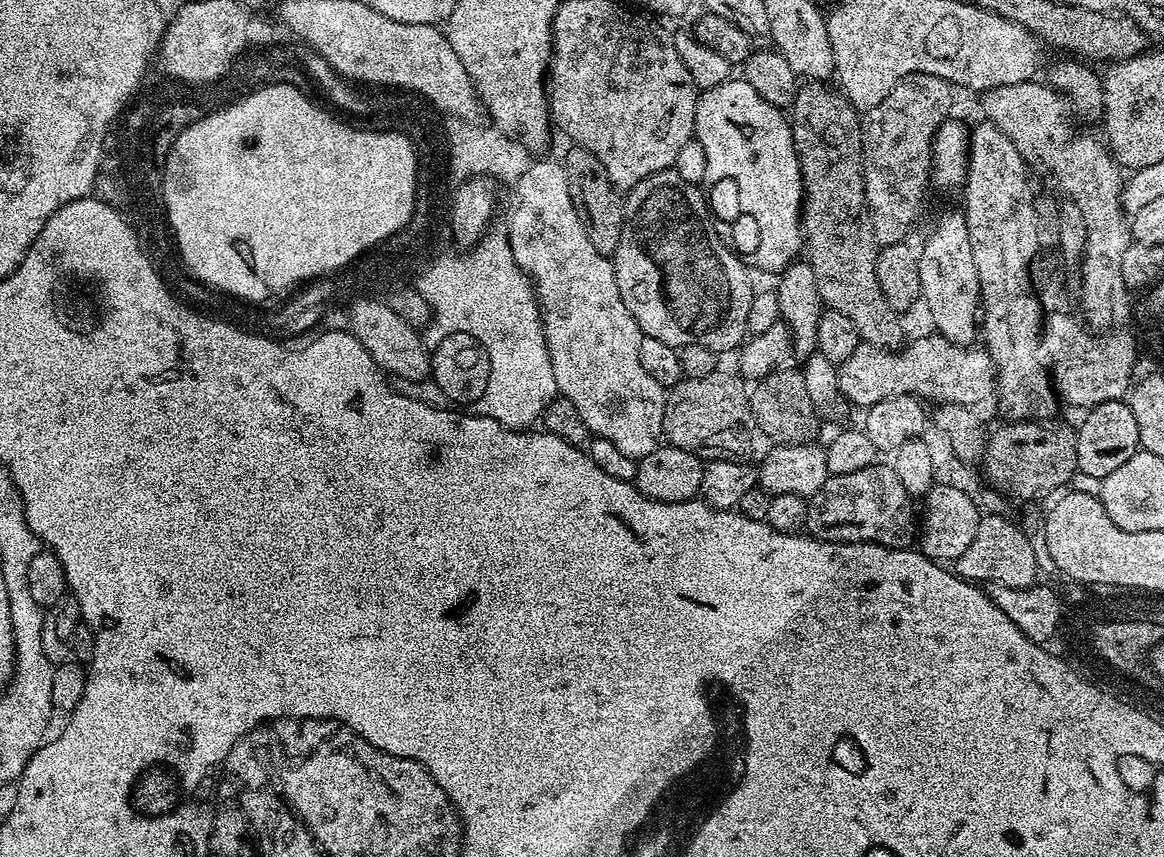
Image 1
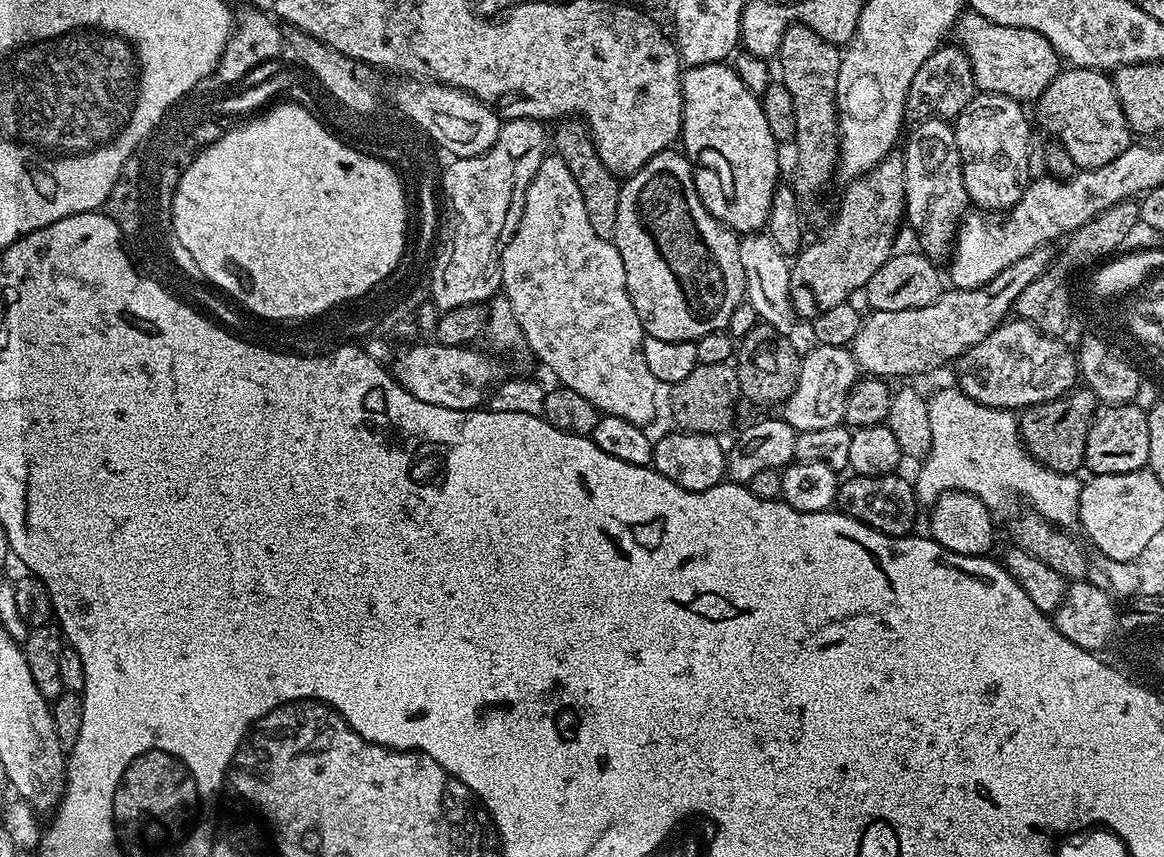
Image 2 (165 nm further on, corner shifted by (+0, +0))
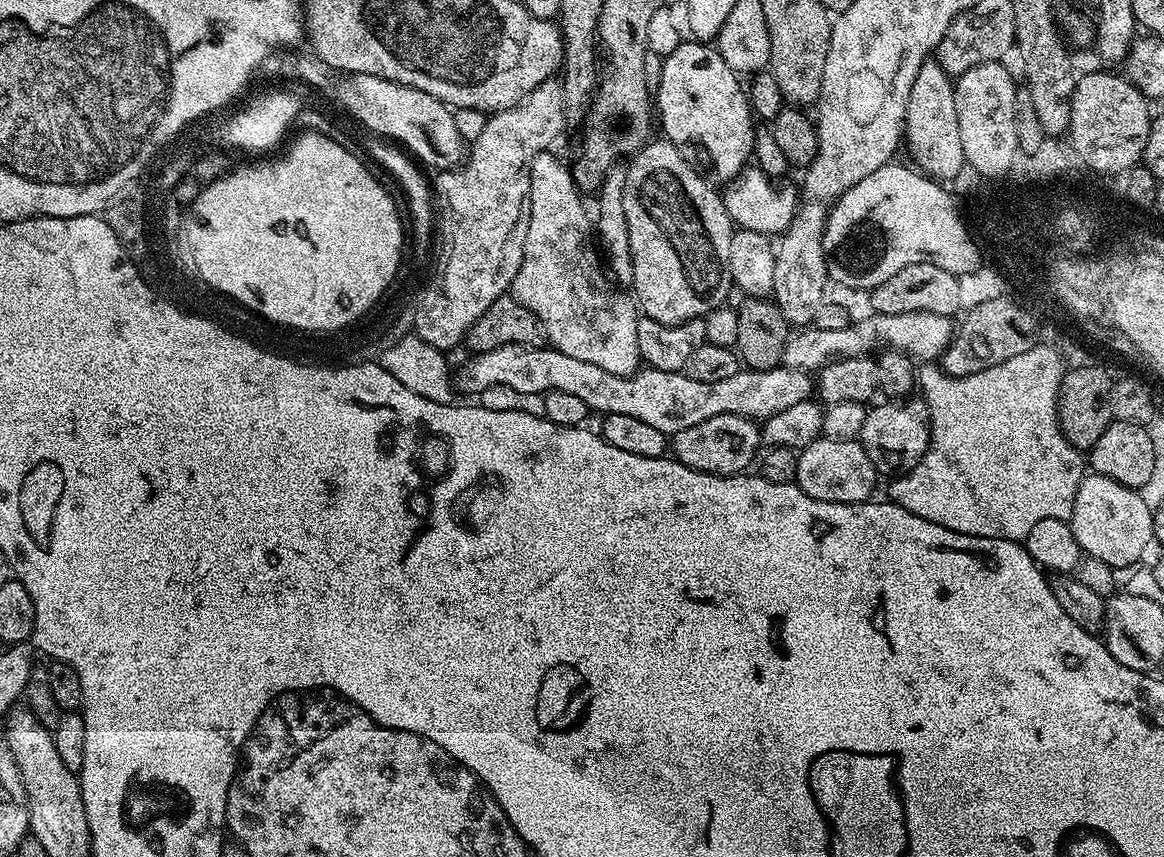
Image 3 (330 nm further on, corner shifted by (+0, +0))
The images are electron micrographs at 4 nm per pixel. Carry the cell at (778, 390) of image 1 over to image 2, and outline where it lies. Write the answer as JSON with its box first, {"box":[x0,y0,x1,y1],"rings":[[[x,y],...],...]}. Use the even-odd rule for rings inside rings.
{"box":[735,322,802,406],"rings":[[[757,322],[754,330],[750,330],[750,334],[746,334],[739,341],[738,352],[739,356],[741,352],[740,364],[737,363],[735,365],[735,370],[738,374],[738,382],[740,383],[740,394],[745,401],[750,400],[754,404],[773,404],[773,406],[779,406],[784,403],[786,398],[790,398],[790,394],[798,382],[802,356],[795,352],[794,347],[790,346],[790,342],[774,325]]]}

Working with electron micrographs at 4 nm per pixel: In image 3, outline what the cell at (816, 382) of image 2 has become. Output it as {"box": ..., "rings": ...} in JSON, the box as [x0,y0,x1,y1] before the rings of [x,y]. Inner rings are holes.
{"box":[454,344,814,434],"rings":[[[511,344],[498,346],[498,350],[482,352],[471,357],[472,361],[455,373],[454,388],[461,392],[484,392],[497,384],[524,396],[536,396],[550,390],[566,390],[582,398],[593,413],[627,414],[647,422],[666,434],[686,430],[686,426],[698,426],[706,418],[718,418],[718,414],[745,416],[747,420],[763,422],[777,416],[798,402],[811,400],[814,396],[814,380],[803,368],[771,368],[768,372],[742,370],[734,378],[722,378],[722,382],[707,384],[698,382],[683,372],[667,372],[657,368],[641,367],[632,376],[619,376],[594,366],[594,362],[582,362],[562,354],[551,346],[526,346]]]}

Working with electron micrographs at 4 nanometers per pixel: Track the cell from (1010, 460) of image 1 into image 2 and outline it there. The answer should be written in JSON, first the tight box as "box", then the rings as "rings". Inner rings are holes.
{"box":[1018,386,1097,473],"rings":[[[1077,386],[1050,402],[1032,404],[1023,409],[1018,416],[1020,437],[1024,439],[1028,453],[1055,472],[1079,473],[1084,468],[1086,438],[1090,434],[1097,407],[1096,395],[1086,386]]]}

